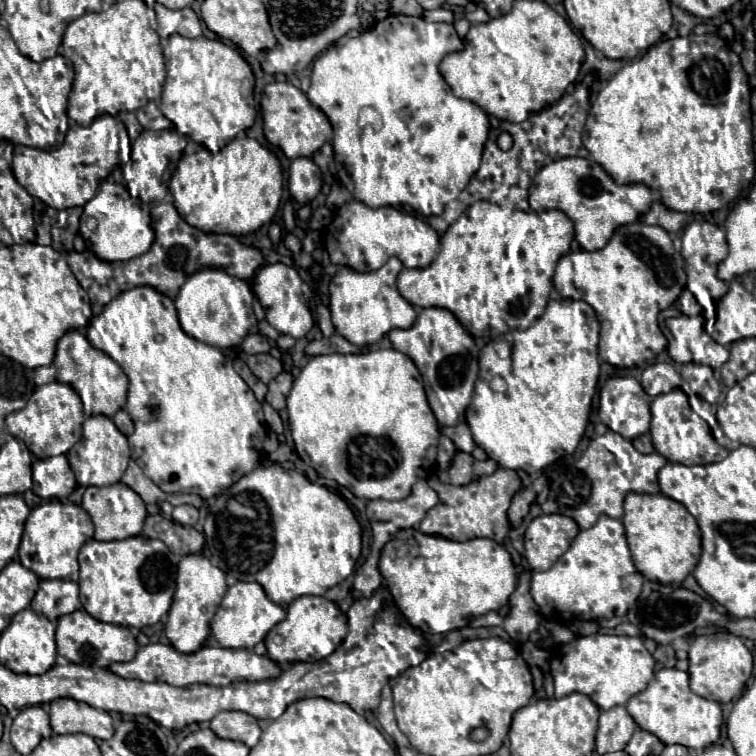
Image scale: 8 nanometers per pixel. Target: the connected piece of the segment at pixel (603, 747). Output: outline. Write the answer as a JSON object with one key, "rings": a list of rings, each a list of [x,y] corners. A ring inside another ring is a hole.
{"rings":[[[613,707],[609,711],[603,711],[599,717],[599,731],[595,737],[597,753],[605,755],[625,749],[635,729],[637,725],[625,711],[625,707]]]}

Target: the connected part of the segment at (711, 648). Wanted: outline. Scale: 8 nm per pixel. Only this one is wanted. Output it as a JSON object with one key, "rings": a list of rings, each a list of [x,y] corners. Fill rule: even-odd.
{"rings":[[[709,633],[695,637],[693,645],[689,647],[689,677],[691,677],[691,691],[713,699],[717,703],[729,703],[737,699],[747,679],[753,671],[753,655],[741,641],[741,637],[733,633]]]}

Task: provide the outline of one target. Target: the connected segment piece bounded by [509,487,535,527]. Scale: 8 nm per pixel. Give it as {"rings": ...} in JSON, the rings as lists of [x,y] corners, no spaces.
{"rings":[[[529,487],[529,489],[523,489],[519,491],[515,497],[513,497],[513,503],[509,507],[509,521],[513,527],[517,527],[521,523],[521,519],[527,515],[529,511],[529,505],[533,503],[535,499],[535,491]]]}

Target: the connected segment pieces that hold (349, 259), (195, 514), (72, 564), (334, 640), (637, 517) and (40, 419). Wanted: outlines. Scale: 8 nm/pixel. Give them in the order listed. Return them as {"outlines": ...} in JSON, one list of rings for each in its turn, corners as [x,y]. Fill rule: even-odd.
{"outlines":[[[[353,199],[339,209],[331,223],[325,249],[337,267],[351,267],[359,273],[377,271],[389,257],[397,257],[405,267],[423,269],[437,257],[439,235],[433,227],[404,210],[395,207],[371,209]]],[[[179,505],[173,509],[173,515],[171,515],[177,523],[183,523],[183,525],[195,525],[197,519],[199,519],[199,511],[191,505]]],[[[53,499],[35,507],[29,513],[19,545],[19,559],[23,567],[31,569],[41,579],[67,579],[77,573],[79,549],[93,535],[92,521],[80,505]]],[[[315,595],[297,597],[293,603],[289,603],[287,617],[281,623],[277,623],[265,637],[267,657],[281,665],[291,665],[299,661],[319,661],[329,657],[343,643],[345,635],[347,617],[339,611],[339,607],[333,601]]],[[[631,493],[625,499],[627,513],[623,515],[623,525],[627,521],[627,543],[631,549],[633,563],[637,571],[659,583],[681,583],[701,557],[701,531],[695,517],[677,501],[665,495],[639,495]]],[[[59,381],[41,385],[31,395],[25,409],[15,411],[7,417],[7,431],[21,439],[23,443],[27,443],[29,451],[37,457],[53,457],[67,453],[81,439],[81,425],[83,425],[83,405],[79,395],[73,391],[71,385]]]]}

